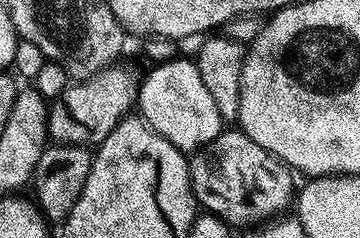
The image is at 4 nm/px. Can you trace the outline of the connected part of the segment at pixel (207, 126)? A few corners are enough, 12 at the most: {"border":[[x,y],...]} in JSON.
{"border":[[191,56],[153,64],[138,113],[185,155],[226,128]]}

